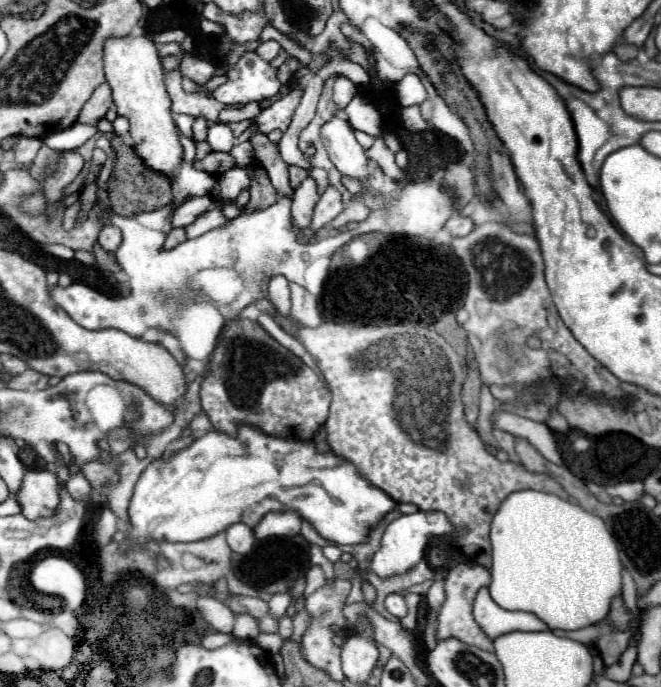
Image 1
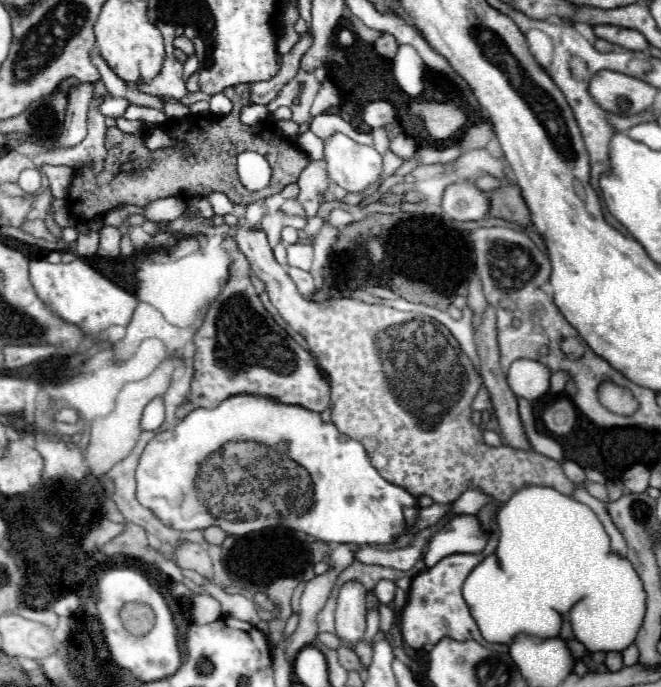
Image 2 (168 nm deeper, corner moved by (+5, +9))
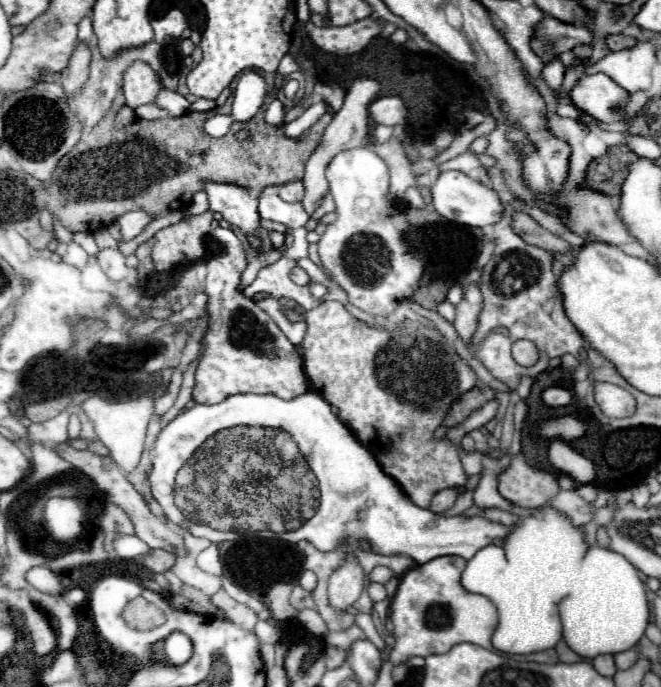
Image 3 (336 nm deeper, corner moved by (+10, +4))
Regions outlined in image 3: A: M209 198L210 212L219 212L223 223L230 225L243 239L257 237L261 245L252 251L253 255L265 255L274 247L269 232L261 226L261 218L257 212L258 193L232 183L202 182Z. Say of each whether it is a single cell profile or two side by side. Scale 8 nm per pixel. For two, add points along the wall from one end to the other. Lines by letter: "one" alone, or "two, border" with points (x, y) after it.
A: one

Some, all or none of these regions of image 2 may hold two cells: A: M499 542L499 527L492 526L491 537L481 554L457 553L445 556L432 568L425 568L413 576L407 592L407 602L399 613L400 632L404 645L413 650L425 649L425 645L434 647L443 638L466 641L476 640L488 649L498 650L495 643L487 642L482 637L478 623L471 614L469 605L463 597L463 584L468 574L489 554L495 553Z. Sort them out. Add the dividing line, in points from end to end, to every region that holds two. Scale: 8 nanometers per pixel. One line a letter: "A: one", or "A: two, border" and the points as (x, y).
A: one

